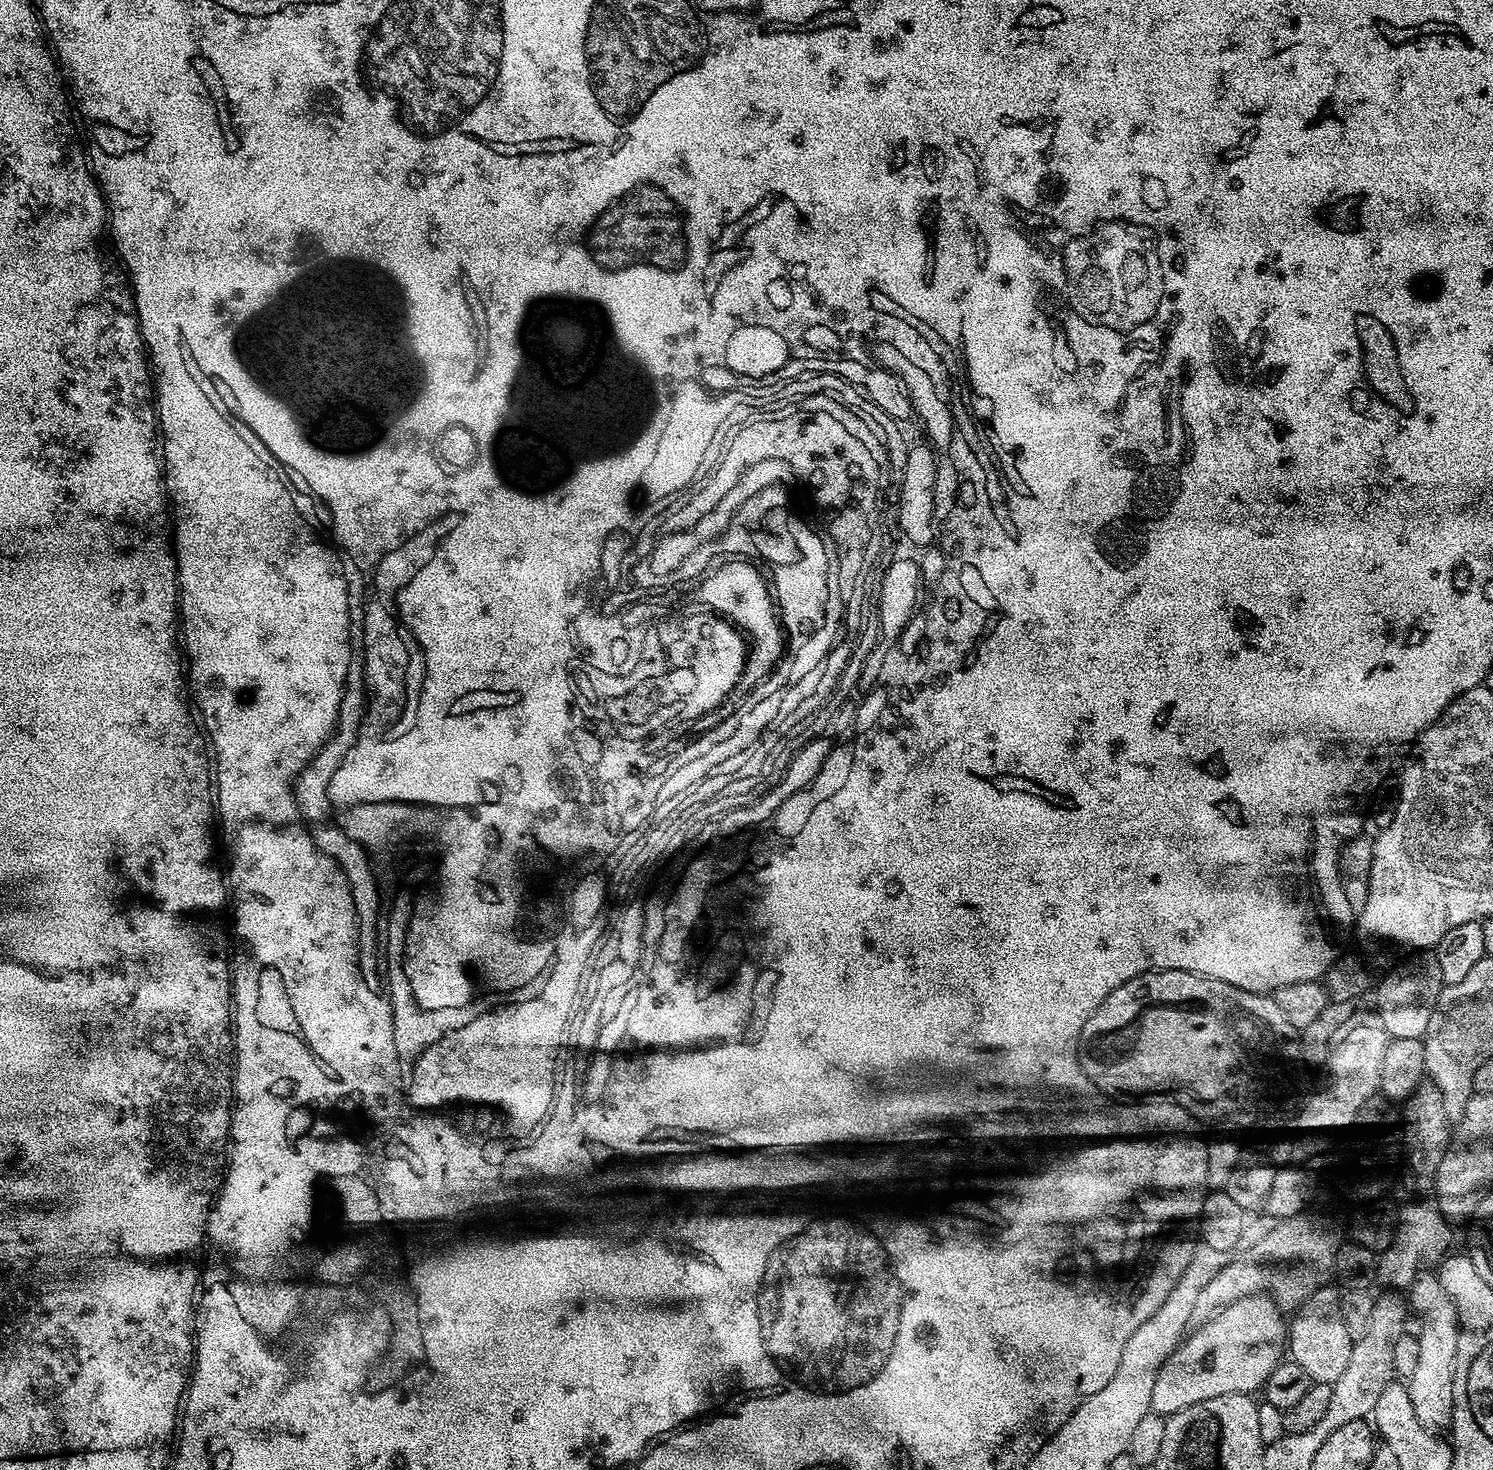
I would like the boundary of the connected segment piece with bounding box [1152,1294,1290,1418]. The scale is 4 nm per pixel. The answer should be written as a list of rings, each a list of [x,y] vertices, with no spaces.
[[[1249,1294],[1243,1300],[1236,1300],[1235,1303],[1219,1309],[1200,1323],[1204,1324],[1197,1323],[1176,1345],[1154,1382],[1152,1411],[1162,1417],[1167,1418],[1186,1406],[1194,1406],[1194,1402],[1218,1398],[1222,1394],[1259,1393],[1270,1374],[1285,1359],[1290,1324],[1286,1316],[1284,1320],[1279,1306],[1268,1296]]]

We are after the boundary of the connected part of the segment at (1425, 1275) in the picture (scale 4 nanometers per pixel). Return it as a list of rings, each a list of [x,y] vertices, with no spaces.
[[[1421,1271],[1407,1289],[1406,1299],[1413,1317],[1420,1319],[1420,1332],[1415,1333],[1418,1342],[1418,1363],[1414,1374],[1407,1377],[1406,1387],[1413,1402],[1418,1422],[1429,1430],[1447,1429],[1452,1419],[1454,1402],[1454,1362],[1458,1354],[1460,1323],[1454,1302],[1446,1290],[1442,1290],[1440,1277],[1435,1271]]]

